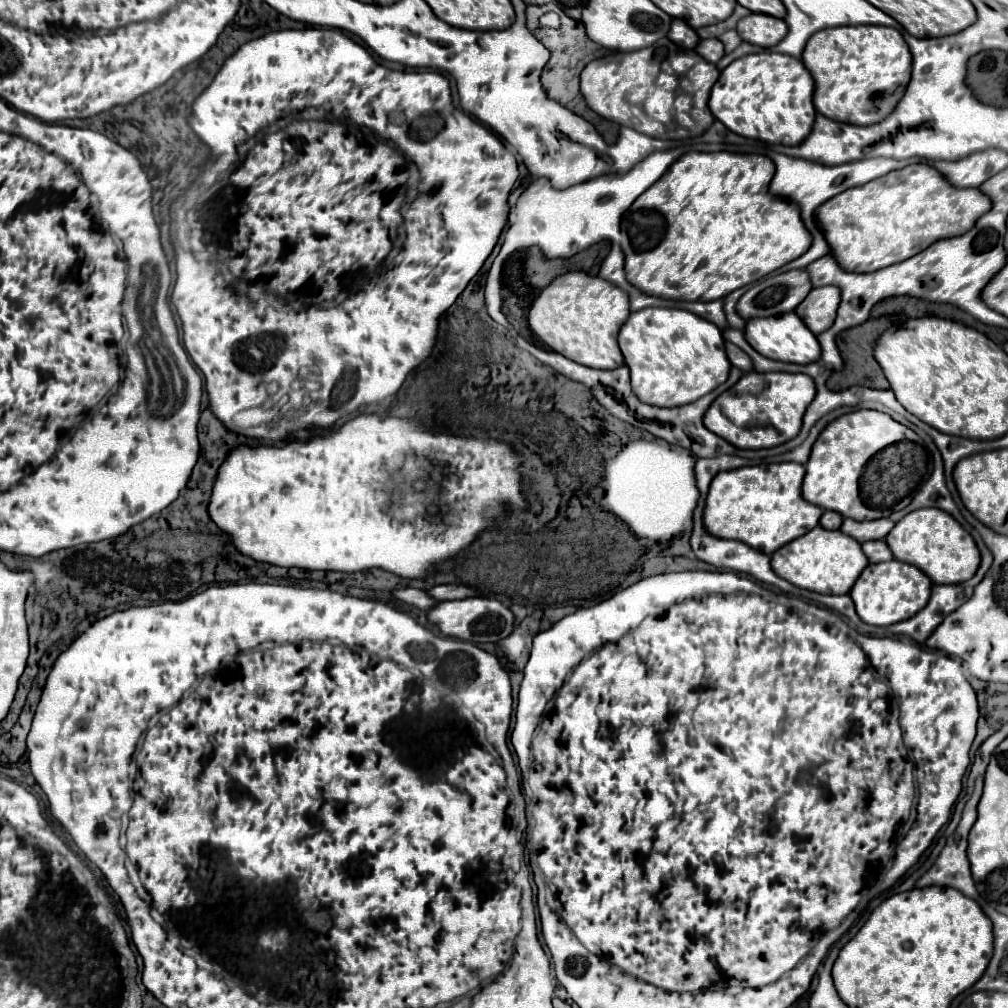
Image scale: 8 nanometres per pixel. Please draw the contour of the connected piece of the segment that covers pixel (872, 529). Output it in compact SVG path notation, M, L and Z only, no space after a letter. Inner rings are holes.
M879 518L871 522L857 522L857 520L843 520L841 530L849 536L853 536L857 542L867 542L867 540L881 540L885 538L895 522L891 518Z

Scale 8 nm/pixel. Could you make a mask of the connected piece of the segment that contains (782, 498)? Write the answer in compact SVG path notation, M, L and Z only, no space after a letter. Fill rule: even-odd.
M797 462L745 466L717 474L713 478L705 508L703 524L709 534L725 540L739 540L763 554L773 554L787 542L813 530L823 510L803 500L801 482L805 468Z

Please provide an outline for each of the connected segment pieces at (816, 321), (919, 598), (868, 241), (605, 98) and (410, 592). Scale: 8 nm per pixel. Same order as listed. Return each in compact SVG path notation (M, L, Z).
M837 286L813 288L807 298L795 308L795 312L813 334L821 334L835 322L839 296L841 294Z
M889 560L881 564L869 564L853 584L849 596L853 598L855 610L863 622L871 626L891 626L917 614L925 602L929 602L931 588L933 582L917 566L905 564L901 560Z
M909 164L823 202L817 222L845 270L875 272L923 252L941 238L965 234L989 210L991 200L981 190L957 190L929 164Z
M661 38L649 48L625 54L617 52L589 62L581 72L581 94L585 96L587 106L605 120L617 122L621 126L631 126L633 130L649 134L653 138L685 140L701 136L713 124L715 118L707 106L707 100L711 86L717 82L717 78L719 78L717 66L705 62L695 50L685 50L669 42L669 38Z
M401 588L401 590L395 590L393 596L405 604L411 604L411 606L417 606L421 610L429 610L433 606L437 606L437 600L431 598L425 590L417 590L417 588Z

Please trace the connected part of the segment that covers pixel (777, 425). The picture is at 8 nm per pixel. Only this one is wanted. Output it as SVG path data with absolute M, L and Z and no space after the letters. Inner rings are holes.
M747 372L741 380L725 390L705 412L703 424L713 434L725 438L729 444L745 450L773 448L791 440L799 428L803 414L811 400L815 398L815 384L805 374L787 374L787 372ZM775 430L775 438L759 438L761 432Z

